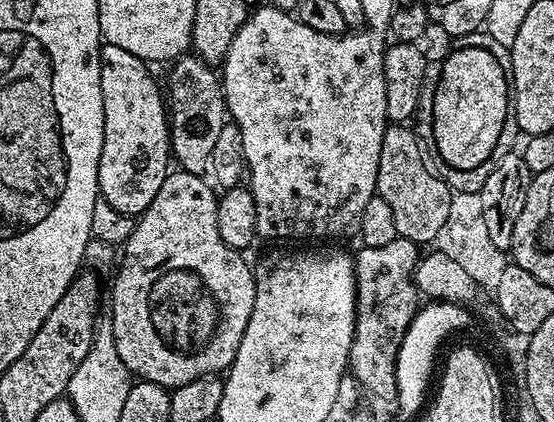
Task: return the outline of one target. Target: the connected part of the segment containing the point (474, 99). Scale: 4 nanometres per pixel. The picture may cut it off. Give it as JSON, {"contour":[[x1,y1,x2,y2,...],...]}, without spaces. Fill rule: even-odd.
{"contour":[[465,46,445,58,441,66,441,75,437,84,432,87,434,92,433,106,433,145,436,157,447,166,455,169,473,169,479,164,490,161,494,157,493,149,499,140,503,128,504,116,511,107,511,86,507,81,507,70,489,50,481,46]]}

